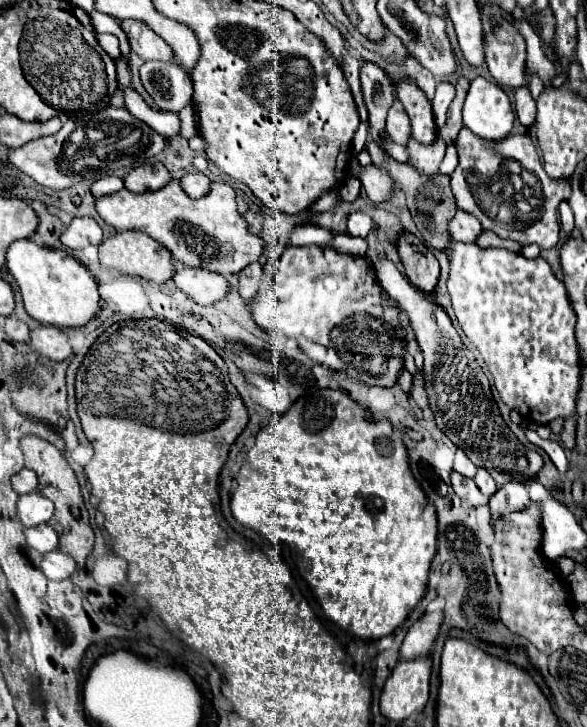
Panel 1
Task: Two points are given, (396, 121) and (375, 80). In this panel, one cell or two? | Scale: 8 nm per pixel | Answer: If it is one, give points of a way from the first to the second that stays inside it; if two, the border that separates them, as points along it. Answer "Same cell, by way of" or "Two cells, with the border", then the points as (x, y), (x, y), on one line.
Two cells, with the border (387, 138), (384, 122), (387, 118), (388, 106), (390, 104), (393, 104), (394, 100), (396, 100)

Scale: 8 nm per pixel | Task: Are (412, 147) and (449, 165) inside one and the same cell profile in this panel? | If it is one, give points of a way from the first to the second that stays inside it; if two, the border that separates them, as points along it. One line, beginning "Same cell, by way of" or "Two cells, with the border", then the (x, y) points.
Two cells, with the border (439, 172), (439, 167), (443, 162), (443, 157), (445, 157), (447, 144)

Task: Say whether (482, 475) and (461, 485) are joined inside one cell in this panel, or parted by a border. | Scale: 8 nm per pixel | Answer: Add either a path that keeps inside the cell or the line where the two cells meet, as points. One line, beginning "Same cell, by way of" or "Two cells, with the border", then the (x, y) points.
Two cells, with the border (474, 478), (477, 487), (479, 487), (479, 489), (481, 490), (481, 493), (490, 498)

